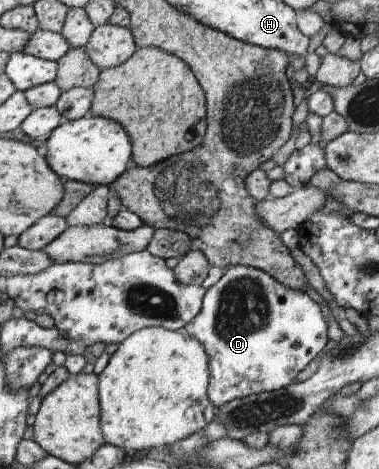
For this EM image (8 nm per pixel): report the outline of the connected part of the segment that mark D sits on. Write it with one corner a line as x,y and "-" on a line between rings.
234,265
225,270
219,280
204,291
198,314
183,328
186,334
196,338
207,354
207,397
213,408
232,399
290,385
296,374
325,348
329,340
320,308
306,293
280,284
263,270
248,265

